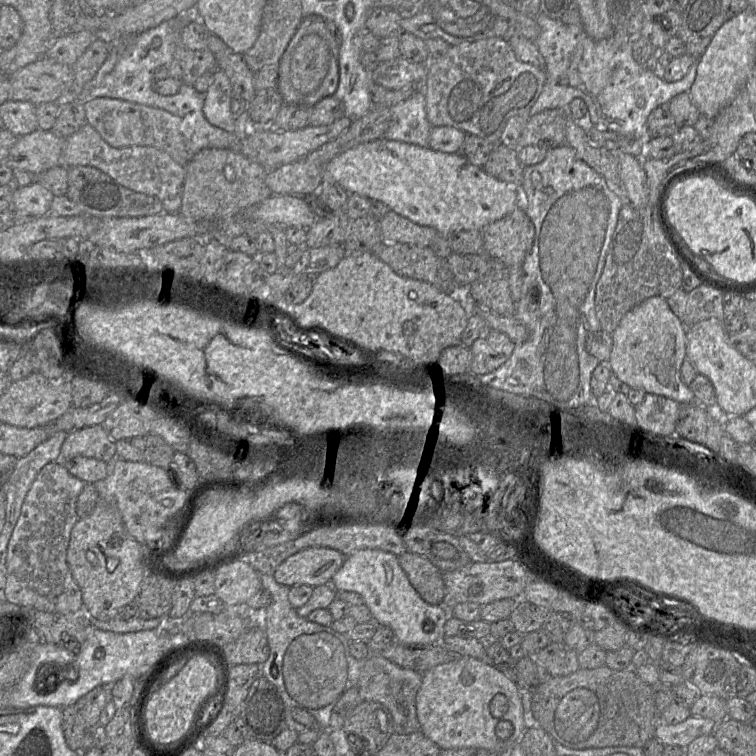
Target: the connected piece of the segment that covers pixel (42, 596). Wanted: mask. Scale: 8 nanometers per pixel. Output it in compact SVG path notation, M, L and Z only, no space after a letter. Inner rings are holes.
M62 462L46 464L33 481L10 537L6 558L5 598L10 603L19 606L21 611L39 610L60 614L82 613L82 593L67 563L67 548L72 528L79 520L76 513L76 502L84 485L82 480L68 472Z

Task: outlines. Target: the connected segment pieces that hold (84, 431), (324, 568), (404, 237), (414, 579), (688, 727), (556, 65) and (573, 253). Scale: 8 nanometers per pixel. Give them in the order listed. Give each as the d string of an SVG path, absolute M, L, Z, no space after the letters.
M94 425L67 432L61 451L60 460L66 461L77 456L95 458L104 462L115 459L116 445L102 425Z
M311 547L286 558L274 571L279 584L293 587L309 585L317 587L329 584L346 556L331 548Z
M391 210L379 221L379 224L382 242L428 247L438 235L434 228L418 225Z
M409 551L399 555L398 559L421 598L431 605L440 605L445 597L443 572L428 558Z
M691 714L678 724L658 722L655 737L663 745L677 745L685 749L697 737L714 733L717 724L710 718Z
M538 12L535 20L541 28L538 38L534 41L539 53L545 61L547 80L542 92L526 116L530 119L535 114L547 109L567 109L574 98L584 100L588 110L589 122L598 130L606 130L628 138L630 143L624 146L623 153L629 153L637 158L644 158L648 142L651 139L647 127L650 113L661 105L667 105L680 93L687 93L696 77L698 59L690 67L687 74L676 82L667 82L649 72L644 65L635 62L632 56L632 44L629 43L626 28L615 28L611 37L603 40L590 38L581 25L567 27L560 20L550 19Z
M567 144L548 149L543 161L532 166L525 166L523 168L523 181L520 191L522 194L522 206L520 208L524 210L533 223L535 235L531 251L522 264L523 284L520 298L516 302L514 317L527 327L529 336L523 343L515 344L510 358L504 364L490 373L476 376L484 386L490 386L518 395L536 397L554 405L560 410L571 410L583 405L596 405L596 397L591 392L590 379L592 372L600 362L586 351L585 341L589 334L601 330L595 311L595 289L604 268L606 252L618 221L620 209L624 205L624 202L627 201L621 199L610 190L605 179L580 159L575 149Z

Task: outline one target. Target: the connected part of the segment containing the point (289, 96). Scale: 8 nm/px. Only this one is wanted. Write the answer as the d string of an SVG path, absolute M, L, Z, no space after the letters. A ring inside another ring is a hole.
M318 14L303 15L277 68L284 99L296 106L310 107L333 96L339 84L339 51L342 36L337 25Z

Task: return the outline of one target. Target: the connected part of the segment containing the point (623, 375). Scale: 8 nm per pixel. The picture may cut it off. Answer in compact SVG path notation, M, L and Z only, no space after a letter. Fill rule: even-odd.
M653 296L628 311L611 333L612 349L608 366L612 375L631 389L670 398L679 404L695 402L690 387L681 379L681 366L686 358L686 329L670 309L667 299Z

